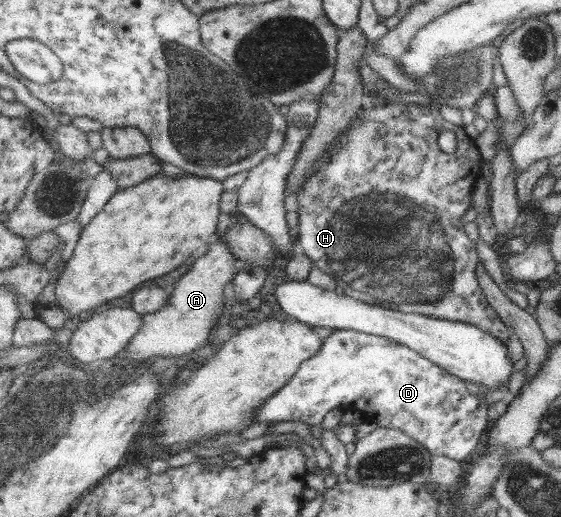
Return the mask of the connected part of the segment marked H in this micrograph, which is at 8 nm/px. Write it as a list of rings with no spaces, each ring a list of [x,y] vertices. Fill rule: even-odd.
[[[391,102],[385,105],[377,105],[373,108],[363,109],[356,120],[349,126],[347,132],[343,133],[337,141],[335,149],[330,151],[331,159],[325,169],[314,175],[306,184],[306,189],[298,193],[300,203],[299,213],[299,248],[304,250],[309,257],[315,261],[315,266],[321,268],[329,275],[337,287],[341,287],[353,299],[361,300],[369,304],[377,304],[392,310],[403,312],[417,312],[421,315],[429,315],[437,318],[447,318],[449,321],[473,324],[483,331],[489,332],[494,338],[500,339],[505,345],[509,341],[509,330],[500,320],[497,312],[488,304],[479,286],[475,269],[481,263],[475,242],[466,236],[464,232],[463,215],[471,207],[471,191],[477,180],[483,176],[482,158],[477,150],[474,140],[468,137],[464,128],[447,122],[441,116],[439,109],[435,106],[422,106],[421,104],[406,104],[405,102]],[[443,131],[453,131],[457,136],[457,149],[454,153],[441,151],[438,145],[438,136]]]

